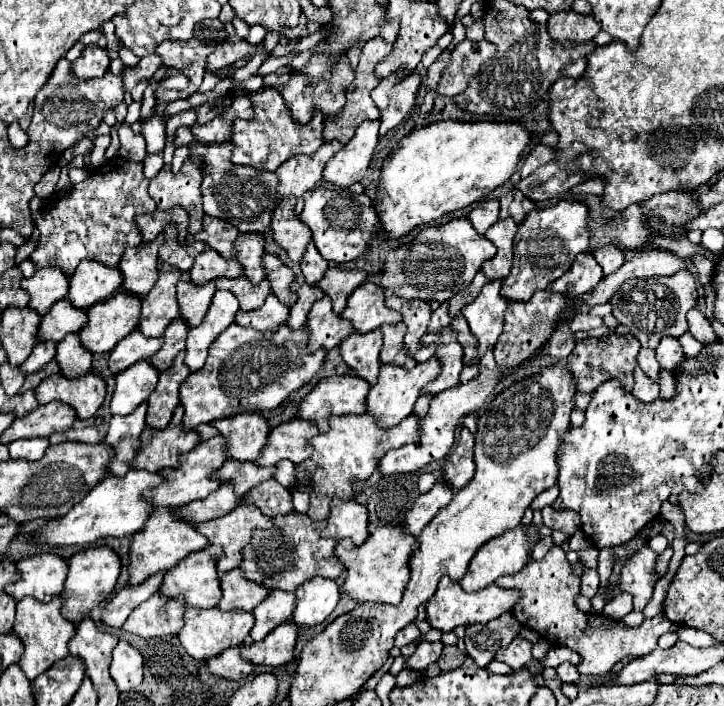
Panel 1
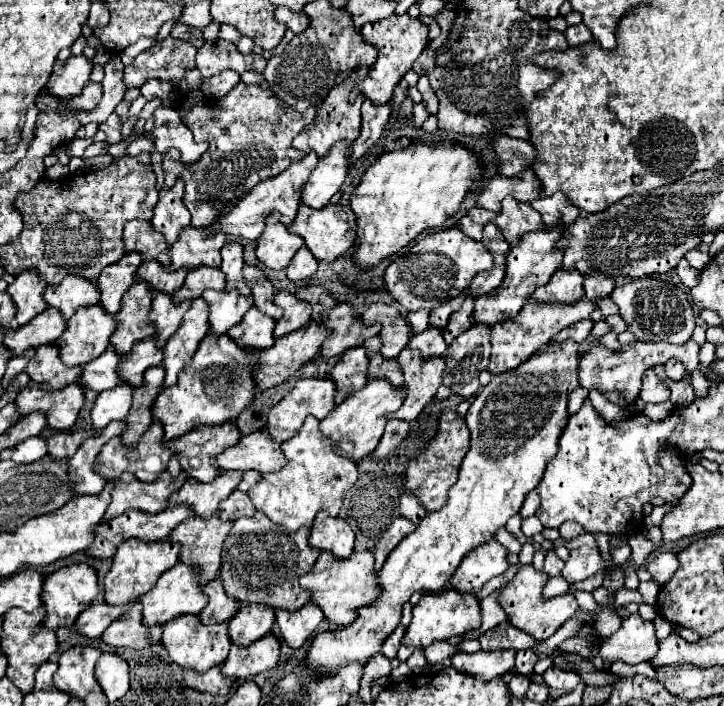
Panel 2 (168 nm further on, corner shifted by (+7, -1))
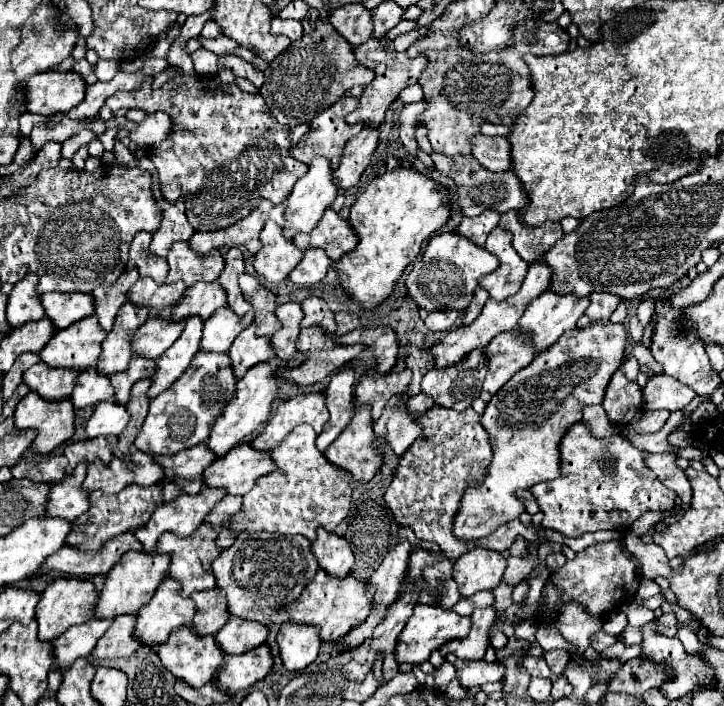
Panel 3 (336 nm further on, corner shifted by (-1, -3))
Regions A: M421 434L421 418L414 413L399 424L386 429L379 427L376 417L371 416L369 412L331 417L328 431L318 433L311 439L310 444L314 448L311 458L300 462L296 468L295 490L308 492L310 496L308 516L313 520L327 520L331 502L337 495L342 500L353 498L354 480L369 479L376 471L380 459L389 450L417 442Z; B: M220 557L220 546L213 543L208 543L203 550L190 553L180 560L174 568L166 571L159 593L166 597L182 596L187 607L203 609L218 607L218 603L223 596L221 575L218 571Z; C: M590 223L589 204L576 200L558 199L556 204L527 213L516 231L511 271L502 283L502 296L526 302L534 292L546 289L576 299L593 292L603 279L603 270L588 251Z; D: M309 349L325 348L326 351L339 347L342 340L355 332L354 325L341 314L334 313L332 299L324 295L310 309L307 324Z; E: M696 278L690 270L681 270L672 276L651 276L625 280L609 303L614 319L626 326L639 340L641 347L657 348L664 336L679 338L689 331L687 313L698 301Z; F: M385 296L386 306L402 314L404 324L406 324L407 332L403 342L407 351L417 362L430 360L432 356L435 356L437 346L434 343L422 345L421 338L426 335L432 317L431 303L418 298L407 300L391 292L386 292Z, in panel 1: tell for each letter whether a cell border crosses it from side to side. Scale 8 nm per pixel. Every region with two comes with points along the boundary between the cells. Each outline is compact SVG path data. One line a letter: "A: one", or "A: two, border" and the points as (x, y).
A: one
B: one
C: two, border (587, 251), (582, 251), (569, 268), (549, 288)
D: one
E: one
F: one

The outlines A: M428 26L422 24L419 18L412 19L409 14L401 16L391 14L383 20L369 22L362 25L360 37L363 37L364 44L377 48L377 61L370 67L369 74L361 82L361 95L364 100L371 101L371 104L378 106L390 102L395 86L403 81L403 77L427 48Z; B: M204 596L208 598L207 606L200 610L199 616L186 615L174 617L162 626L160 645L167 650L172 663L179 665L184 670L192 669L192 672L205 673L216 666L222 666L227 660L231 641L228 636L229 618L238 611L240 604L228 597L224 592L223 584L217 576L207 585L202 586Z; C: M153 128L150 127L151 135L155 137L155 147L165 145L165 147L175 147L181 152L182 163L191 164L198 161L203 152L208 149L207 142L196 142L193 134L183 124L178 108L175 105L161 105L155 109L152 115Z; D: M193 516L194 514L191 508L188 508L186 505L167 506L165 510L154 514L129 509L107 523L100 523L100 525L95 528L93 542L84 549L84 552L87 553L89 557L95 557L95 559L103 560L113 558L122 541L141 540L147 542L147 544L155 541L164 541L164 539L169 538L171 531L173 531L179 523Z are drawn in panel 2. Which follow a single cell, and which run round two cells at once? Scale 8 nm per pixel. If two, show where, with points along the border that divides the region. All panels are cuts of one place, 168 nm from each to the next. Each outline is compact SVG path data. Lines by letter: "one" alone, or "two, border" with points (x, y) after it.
A: one
B: two, border (199, 616), (198, 618), (206, 625), (216, 622), (227, 622)
C: one
D: one

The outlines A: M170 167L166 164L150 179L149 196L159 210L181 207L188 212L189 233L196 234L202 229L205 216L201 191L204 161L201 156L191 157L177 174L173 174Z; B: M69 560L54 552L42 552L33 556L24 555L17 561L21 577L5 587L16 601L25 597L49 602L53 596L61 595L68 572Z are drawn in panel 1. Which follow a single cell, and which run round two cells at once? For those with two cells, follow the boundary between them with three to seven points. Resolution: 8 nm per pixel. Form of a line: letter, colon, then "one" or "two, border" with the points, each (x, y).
A: one
B: one

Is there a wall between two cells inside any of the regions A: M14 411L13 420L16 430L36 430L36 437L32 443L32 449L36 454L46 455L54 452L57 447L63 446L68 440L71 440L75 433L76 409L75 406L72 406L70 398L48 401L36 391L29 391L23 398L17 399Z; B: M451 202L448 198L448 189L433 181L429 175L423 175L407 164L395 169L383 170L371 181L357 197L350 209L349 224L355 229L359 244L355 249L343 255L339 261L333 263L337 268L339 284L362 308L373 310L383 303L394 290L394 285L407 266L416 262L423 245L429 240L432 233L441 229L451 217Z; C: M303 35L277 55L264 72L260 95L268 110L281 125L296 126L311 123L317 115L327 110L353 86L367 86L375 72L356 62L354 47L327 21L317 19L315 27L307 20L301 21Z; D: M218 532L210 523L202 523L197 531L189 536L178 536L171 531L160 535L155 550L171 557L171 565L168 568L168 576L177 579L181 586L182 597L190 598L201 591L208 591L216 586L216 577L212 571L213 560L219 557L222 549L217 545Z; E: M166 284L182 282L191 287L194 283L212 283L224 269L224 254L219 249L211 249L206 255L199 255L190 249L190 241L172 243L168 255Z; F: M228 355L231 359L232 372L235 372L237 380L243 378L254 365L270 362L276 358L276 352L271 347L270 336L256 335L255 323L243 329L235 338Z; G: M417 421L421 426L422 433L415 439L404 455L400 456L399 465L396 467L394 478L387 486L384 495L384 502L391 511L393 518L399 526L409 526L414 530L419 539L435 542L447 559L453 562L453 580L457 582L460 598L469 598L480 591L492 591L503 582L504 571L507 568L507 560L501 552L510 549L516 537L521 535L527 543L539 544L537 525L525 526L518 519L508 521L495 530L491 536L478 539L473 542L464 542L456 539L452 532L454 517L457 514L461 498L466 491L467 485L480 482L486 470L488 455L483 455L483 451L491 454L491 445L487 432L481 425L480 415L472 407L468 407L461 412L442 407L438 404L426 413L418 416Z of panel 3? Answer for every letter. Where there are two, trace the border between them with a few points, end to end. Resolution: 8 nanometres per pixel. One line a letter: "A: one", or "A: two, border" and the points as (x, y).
A: one
B: one
C: one
D: one
E: one
F: one
G: two, border (500, 552), (477, 545), (461, 554), (453, 562)

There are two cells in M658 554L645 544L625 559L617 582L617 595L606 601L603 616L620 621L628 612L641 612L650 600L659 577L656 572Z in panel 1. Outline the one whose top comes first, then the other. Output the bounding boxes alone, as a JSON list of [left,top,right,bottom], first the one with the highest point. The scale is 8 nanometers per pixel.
[[617,544,659,612],[603,591,633,621]]

